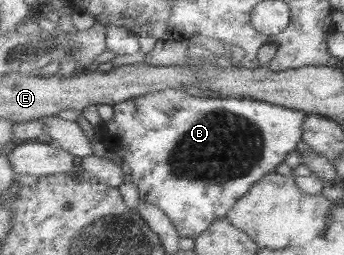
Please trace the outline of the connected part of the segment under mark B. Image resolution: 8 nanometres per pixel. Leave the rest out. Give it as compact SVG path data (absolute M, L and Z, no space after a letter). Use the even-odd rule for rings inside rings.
M166 89L160 92L147 94L132 98L128 101L120 102L113 107L115 112L113 119L106 123L106 138L112 136L116 154L131 168L134 185L138 187L140 192L140 200L148 204L158 205L164 211L170 220L173 220L174 226L180 233L181 238L197 239L202 233L209 229L209 226L218 219L228 217L228 213L237 205L241 198L246 197L250 193L252 186L269 173L275 173L276 166L282 164L286 160L286 156L290 152L297 151L301 142L304 140L304 129L308 113L297 109L288 109L278 104L272 104L261 99L254 98L218 98L218 97L196 97L187 94L186 91L180 89Z

